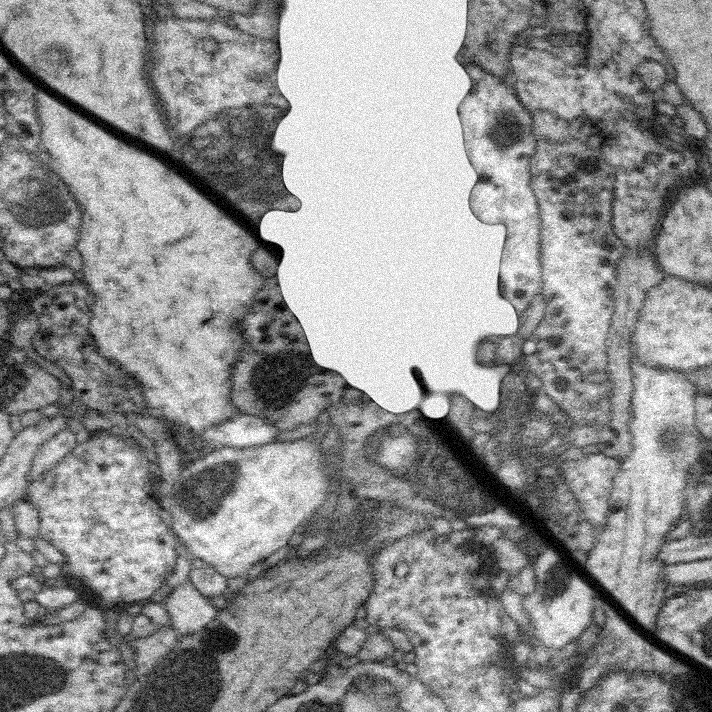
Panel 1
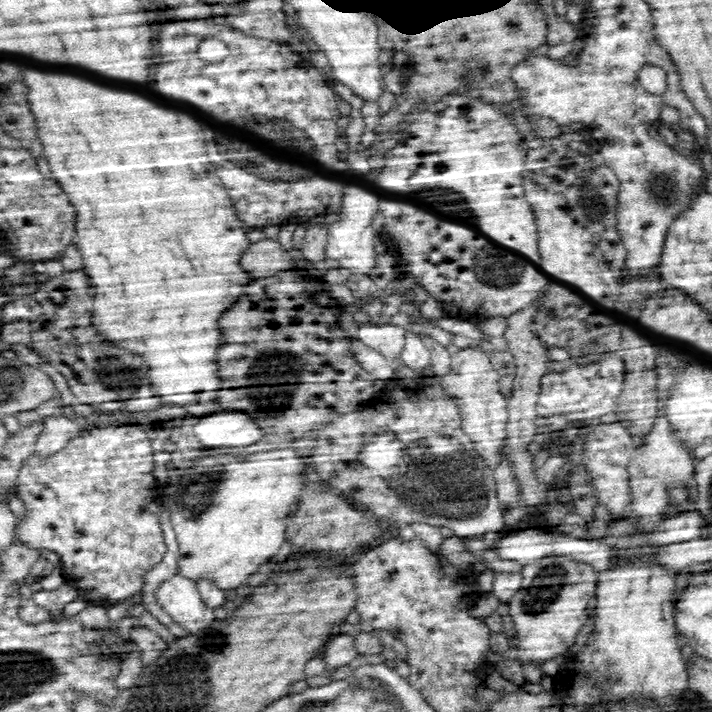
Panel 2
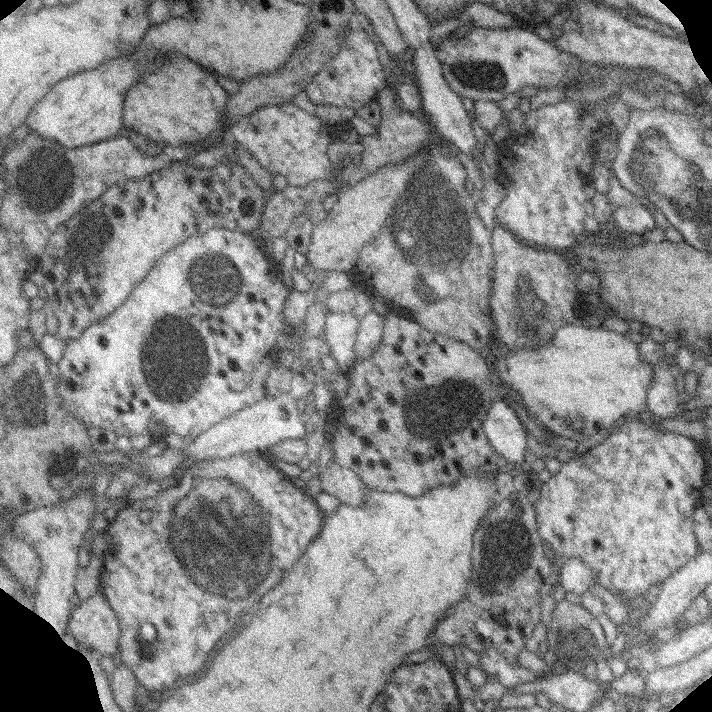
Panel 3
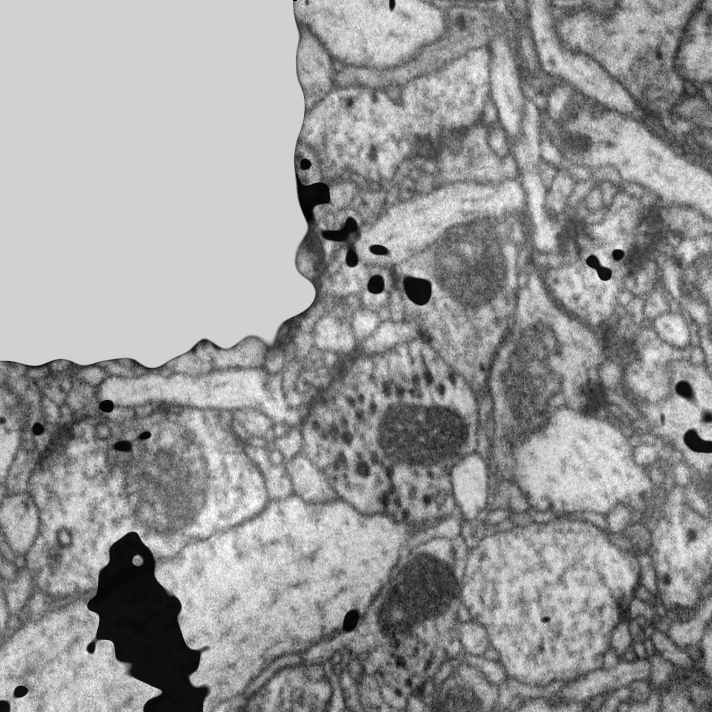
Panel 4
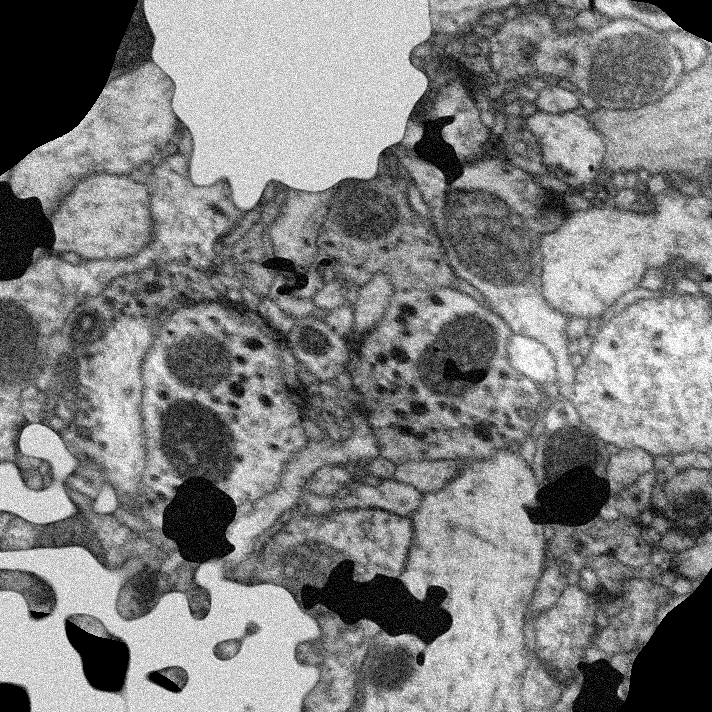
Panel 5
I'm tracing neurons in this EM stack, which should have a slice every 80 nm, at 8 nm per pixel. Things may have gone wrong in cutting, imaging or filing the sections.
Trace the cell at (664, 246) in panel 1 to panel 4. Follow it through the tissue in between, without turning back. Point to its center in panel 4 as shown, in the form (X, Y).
(364, 19)

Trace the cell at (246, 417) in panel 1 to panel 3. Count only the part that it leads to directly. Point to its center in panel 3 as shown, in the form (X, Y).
(508, 436)

